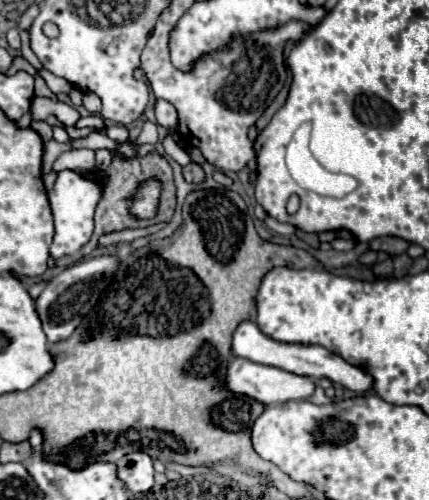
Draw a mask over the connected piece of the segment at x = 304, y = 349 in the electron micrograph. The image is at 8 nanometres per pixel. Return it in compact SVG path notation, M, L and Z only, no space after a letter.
M242 322L236 332L234 332L234 342L232 342L232 354L258 362L258 364L266 364L266 366L276 366L300 376L308 376L312 380L318 380L322 376L330 378L336 384L342 384L348 390L354 392L368 392L374 388L374 378L364 372L358 366L348 364L346 360L342 360L340 356L334 356L330 350L318 346L318 344L286 344L286 342L278 342L270 336L266 336L264 332L260 332L260 328L254 322Z

